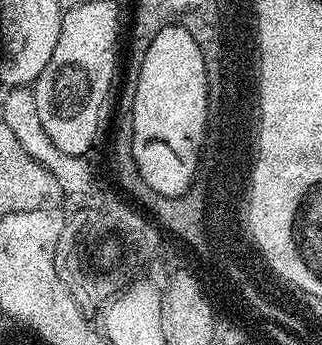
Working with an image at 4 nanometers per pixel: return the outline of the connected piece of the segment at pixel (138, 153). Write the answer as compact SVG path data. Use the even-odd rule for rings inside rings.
M180 26L166 27L154 37L154 41L150 42L150 47L146 49L144 60L141 65L141 72L138 75L137 93L130 99L132 112L130 118L133 123L133 157L138 165L138 173L141 179L150 185L150 189L156 193L164 194L166 197L177 198L179 195L185 194L192 187L195 177L195 169L199 161L199 151L204 147L204 134L207 129L207 103L208 103L208 83L206 65L203 63L202 52L198 47L194 38L186 29Z

